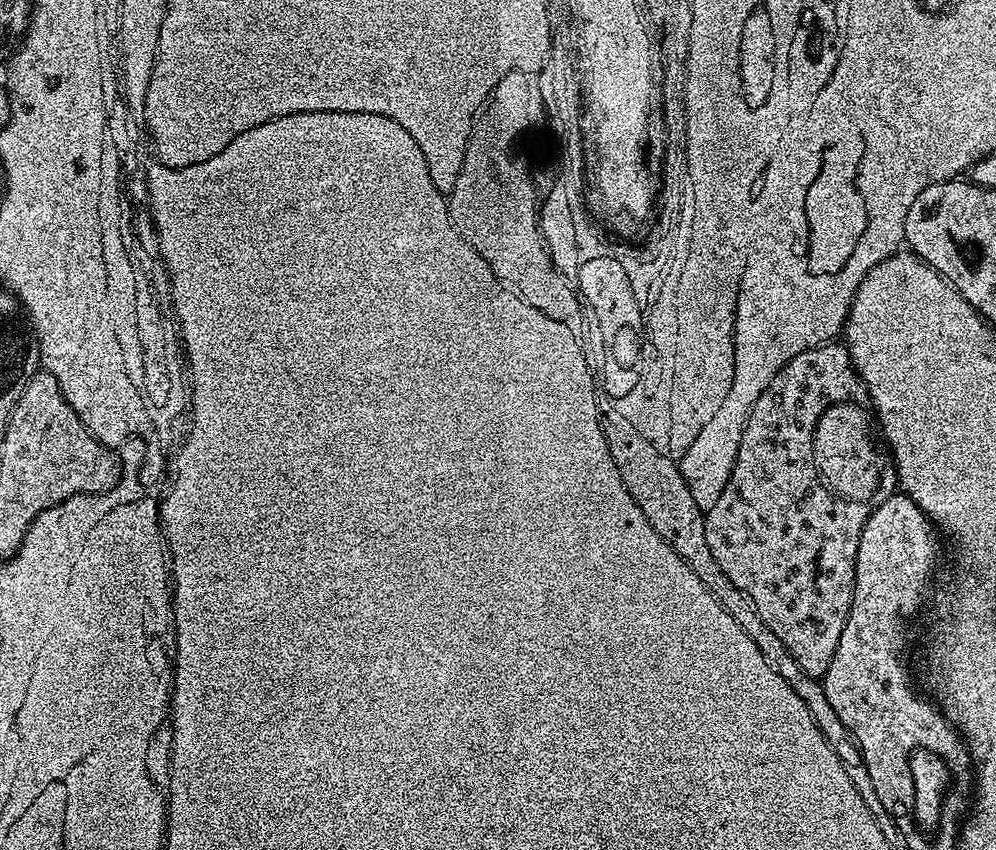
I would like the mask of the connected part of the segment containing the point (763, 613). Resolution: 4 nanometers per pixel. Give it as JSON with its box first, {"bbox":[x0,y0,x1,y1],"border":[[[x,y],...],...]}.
{"bbox":[704,342,878,678],"border":[[[829,342],[804,353],[810,354],[810,410],[792,410],[792,460],[780,460],[780,376],[774,374],[749,412],[737,461],[718,502],[704,513],[704,525],[706,546],[710,546],[714,562],[722,566],[722,574],[748,597],[753,612],[778,634],[794,662],[798,662],[808,676],[823,678],[826,670],[830,670],[834,650],[838,650],[838,638],[842,638],[842,626],[846,626],[850,614],[858,538],[862,538],[862,526],[868,521],[864,512],[860,512],[860,516],[852,512],[850,502],[836,504],[836,500],[820,488],[824,484],[824,468],[832,468],[832,464],[836,464],[836,468],[856,468],[860,452],[874,448],[878,442],[874,436],[876,422],[872,402],[847,347],[840,342]]]}

